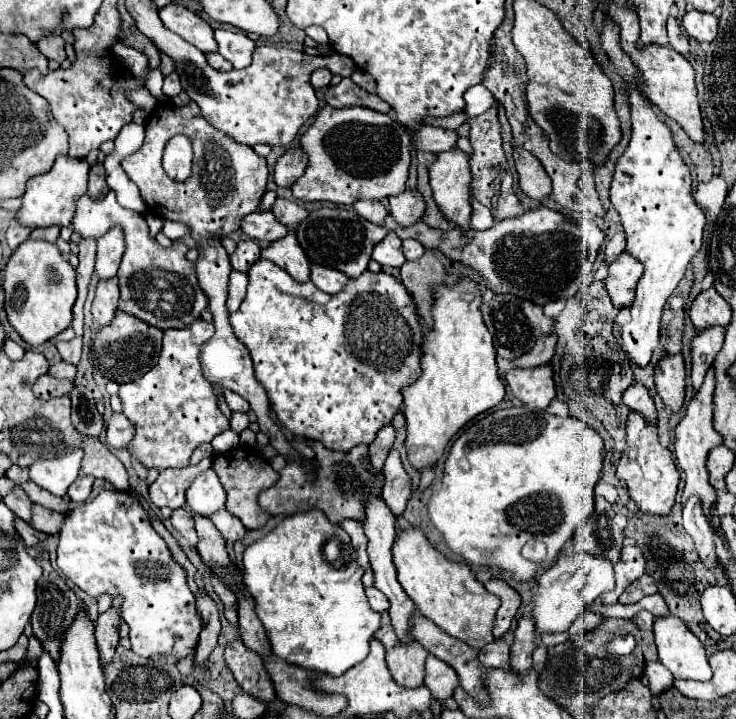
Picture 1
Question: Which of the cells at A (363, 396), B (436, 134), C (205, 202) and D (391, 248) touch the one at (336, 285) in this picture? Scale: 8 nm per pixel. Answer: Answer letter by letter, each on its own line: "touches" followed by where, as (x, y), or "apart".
A: touches (329, 293)
B: apart
C: apart
D: apart

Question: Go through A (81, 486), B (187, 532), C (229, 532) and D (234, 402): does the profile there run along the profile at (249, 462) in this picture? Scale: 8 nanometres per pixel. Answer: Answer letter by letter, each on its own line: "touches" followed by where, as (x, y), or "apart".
A: apart
B: apart
C: touches (236, 517)
D: apart

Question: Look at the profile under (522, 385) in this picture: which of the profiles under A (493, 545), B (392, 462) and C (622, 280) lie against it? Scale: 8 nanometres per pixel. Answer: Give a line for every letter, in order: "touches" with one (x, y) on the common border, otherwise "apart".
A: touches (532, 409)
B: apart
C: apart

